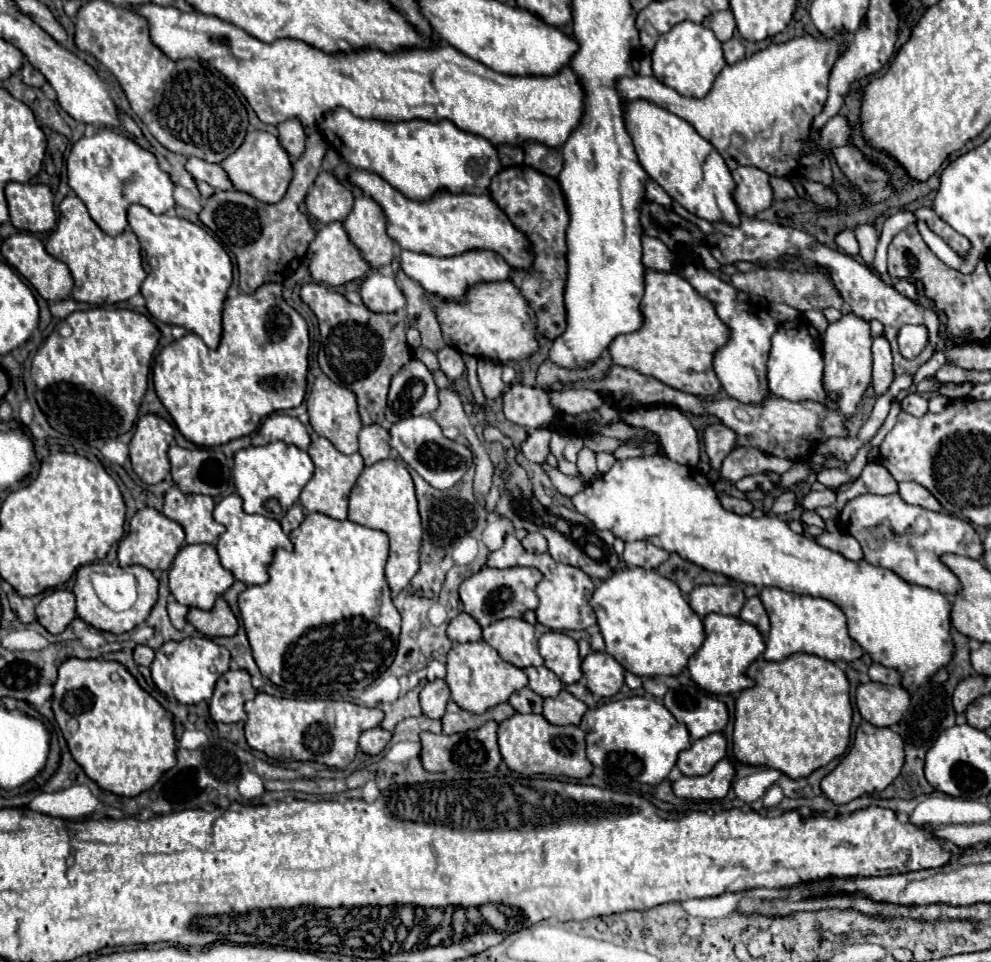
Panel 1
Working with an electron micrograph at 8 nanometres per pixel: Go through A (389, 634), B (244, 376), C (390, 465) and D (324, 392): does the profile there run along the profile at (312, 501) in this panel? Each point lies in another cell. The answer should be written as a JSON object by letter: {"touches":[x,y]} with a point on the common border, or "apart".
{"A":{"touches":[325,514]},"B":"apart","C":{"touches":[350,492]},"D":{"touches":[335,445]}}

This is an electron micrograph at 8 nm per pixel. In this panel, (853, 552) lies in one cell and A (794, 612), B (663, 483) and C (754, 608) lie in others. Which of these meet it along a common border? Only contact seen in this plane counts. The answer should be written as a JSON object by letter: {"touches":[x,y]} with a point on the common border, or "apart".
{"A":"apart","B":{"touches":[835,551]},"C":"apart"}

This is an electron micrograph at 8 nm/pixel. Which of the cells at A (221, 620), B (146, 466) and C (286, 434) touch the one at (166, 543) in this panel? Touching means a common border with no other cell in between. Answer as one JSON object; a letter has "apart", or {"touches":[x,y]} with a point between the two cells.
{"A":"apart","B":"apart","C":"apart"}

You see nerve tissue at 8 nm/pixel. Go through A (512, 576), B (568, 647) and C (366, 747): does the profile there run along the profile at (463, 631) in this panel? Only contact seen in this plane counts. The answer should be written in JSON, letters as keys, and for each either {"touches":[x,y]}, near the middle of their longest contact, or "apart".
{"A":{"touches":[472,618]},"B":"apart","C":"apart"}

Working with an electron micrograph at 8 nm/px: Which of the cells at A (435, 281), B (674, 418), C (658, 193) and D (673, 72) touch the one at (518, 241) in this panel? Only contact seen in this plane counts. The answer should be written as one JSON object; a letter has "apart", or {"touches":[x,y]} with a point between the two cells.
{"A":{"touches":[459,253]},"B":"apart","C":"apart","D":"apart"}

